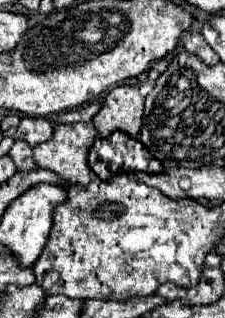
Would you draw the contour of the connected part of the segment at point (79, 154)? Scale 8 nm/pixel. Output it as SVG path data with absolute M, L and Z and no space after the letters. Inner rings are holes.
M76 123L76 125L56 125L54 135L50 141L44 141L34 147L34 161L40 169L48 169L60 177L60 181L70 185L88 185L90 183L90 167L88 167L88 149L94 143L98 133L94 131L92 123Z

